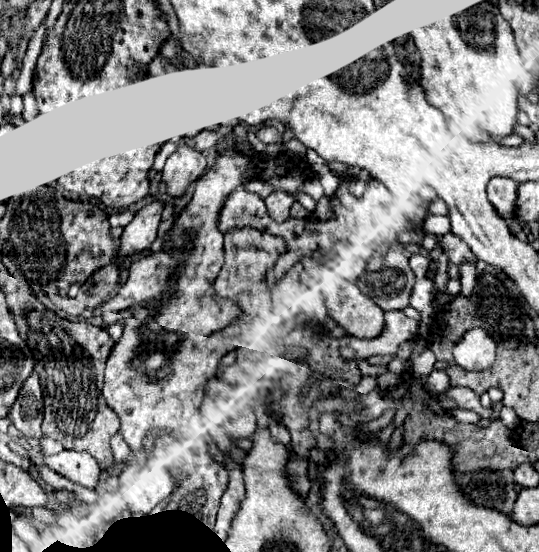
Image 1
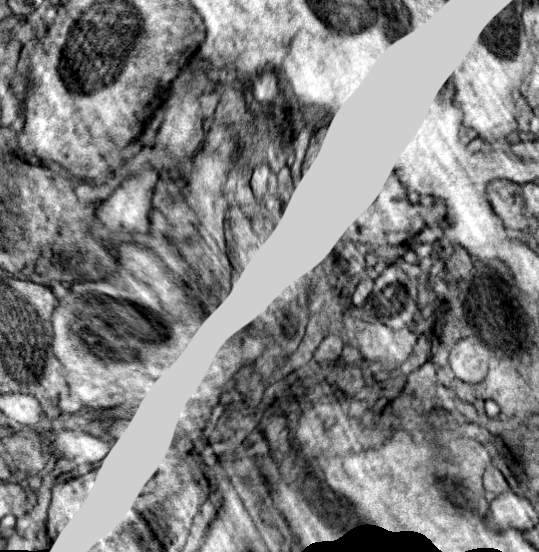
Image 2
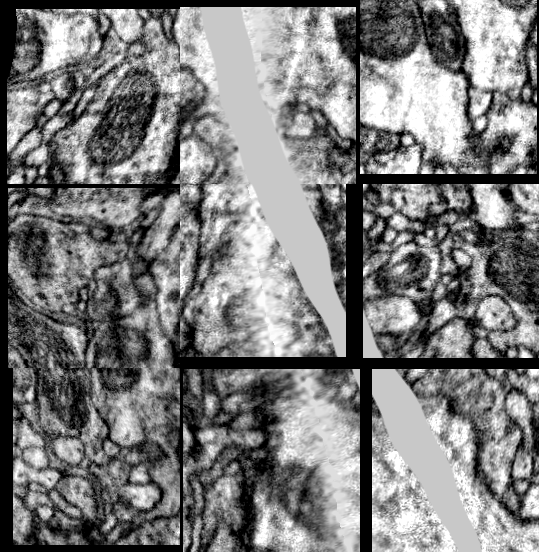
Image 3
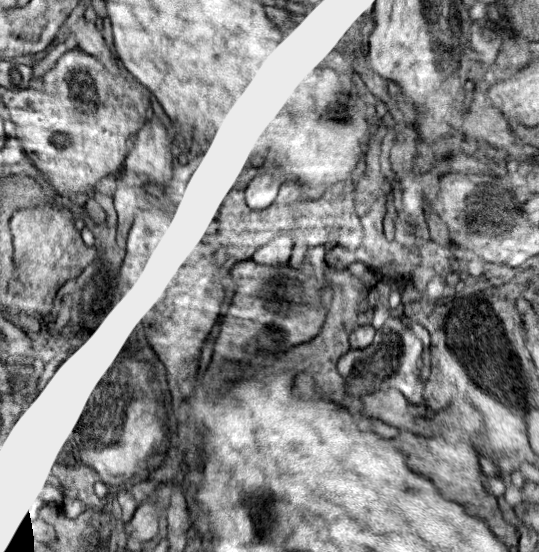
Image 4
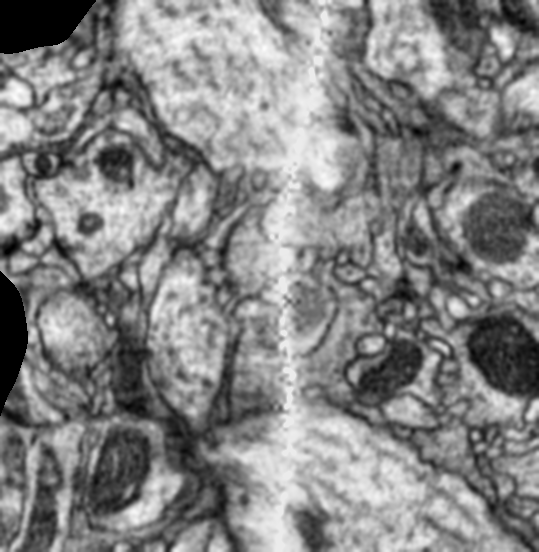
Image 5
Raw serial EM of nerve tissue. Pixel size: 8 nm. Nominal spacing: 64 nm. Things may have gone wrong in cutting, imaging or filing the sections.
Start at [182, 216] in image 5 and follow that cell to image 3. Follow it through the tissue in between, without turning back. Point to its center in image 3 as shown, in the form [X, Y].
[194, 160]

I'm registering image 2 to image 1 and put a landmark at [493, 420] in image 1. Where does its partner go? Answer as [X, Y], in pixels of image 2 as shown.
[491, 435]

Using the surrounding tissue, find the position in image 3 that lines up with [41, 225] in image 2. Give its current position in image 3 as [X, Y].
[78, 271]

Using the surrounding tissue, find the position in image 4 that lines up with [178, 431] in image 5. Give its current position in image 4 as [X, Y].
[157, 377]

